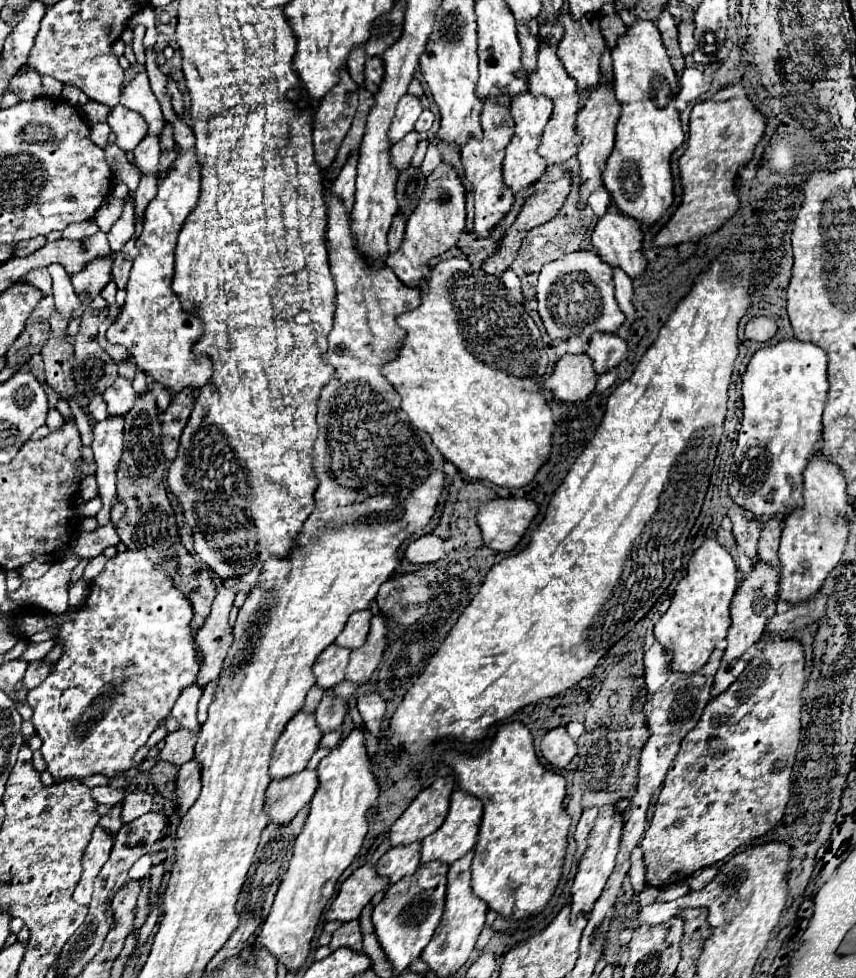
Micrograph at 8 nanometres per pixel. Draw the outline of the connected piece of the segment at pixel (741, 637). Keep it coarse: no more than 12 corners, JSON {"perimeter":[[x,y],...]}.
{"perimeter":[[759,561],[731,601],[723,667],[755,645],[775,615],[779,569]]}

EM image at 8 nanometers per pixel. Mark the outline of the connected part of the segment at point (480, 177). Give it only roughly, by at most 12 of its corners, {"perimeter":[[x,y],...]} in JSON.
{"perimeter":[[509,99],[483,103],[483,139],[461,149],[477,237],[513,207],[503,187]]}

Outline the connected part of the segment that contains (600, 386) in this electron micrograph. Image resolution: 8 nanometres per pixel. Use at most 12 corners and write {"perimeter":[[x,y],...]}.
{"perimeter":[[617,369],[603,373],[595,393],[603,393],[617,379]]}

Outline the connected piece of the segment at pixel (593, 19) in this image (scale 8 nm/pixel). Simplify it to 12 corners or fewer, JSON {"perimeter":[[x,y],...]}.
{"perimeter":[[599,17],[559,21],[557,57],[579,89],[599,83],[605,49]]}

